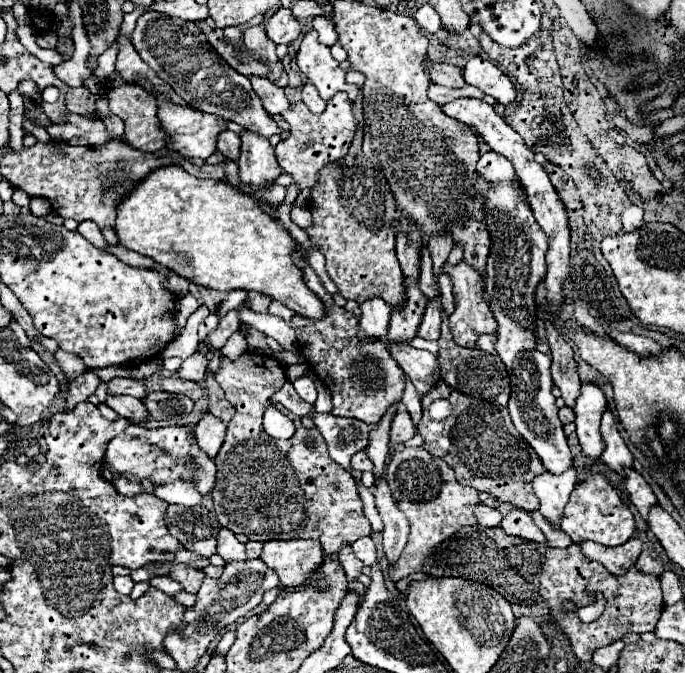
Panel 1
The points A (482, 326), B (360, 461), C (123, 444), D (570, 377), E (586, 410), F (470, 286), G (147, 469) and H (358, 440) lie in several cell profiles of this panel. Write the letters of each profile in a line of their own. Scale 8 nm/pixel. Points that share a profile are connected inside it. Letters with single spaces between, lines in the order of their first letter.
A F
B
C G
D
E
H

